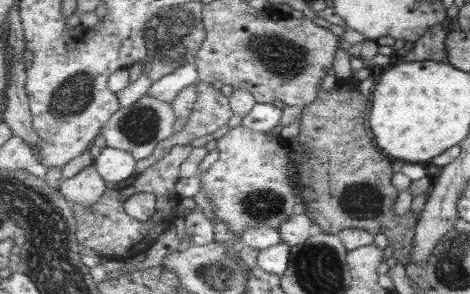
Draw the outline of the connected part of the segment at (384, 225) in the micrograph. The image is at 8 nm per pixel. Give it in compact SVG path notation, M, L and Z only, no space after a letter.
M356 80L353 83L338 82L334 89L322 91L318 100L303 109L300 135L294 141L306 143L307 153L297 155L292 150L296 161L294 179L304 200L302 212L314 219L318 231L330 235L339 235L351 228L366 229L374 236L384 234L399 262L407 266L413 263L412 255L417 246L417 228L422 214L410 211L405 215L396 215L394 205L400 199L400 191L392 185L396 170L392 167L392 159L388 159L388 155L382 155L374 143L372 128L368 127L368 115L364 115L370 111L371 99L363 95L357 85Z

